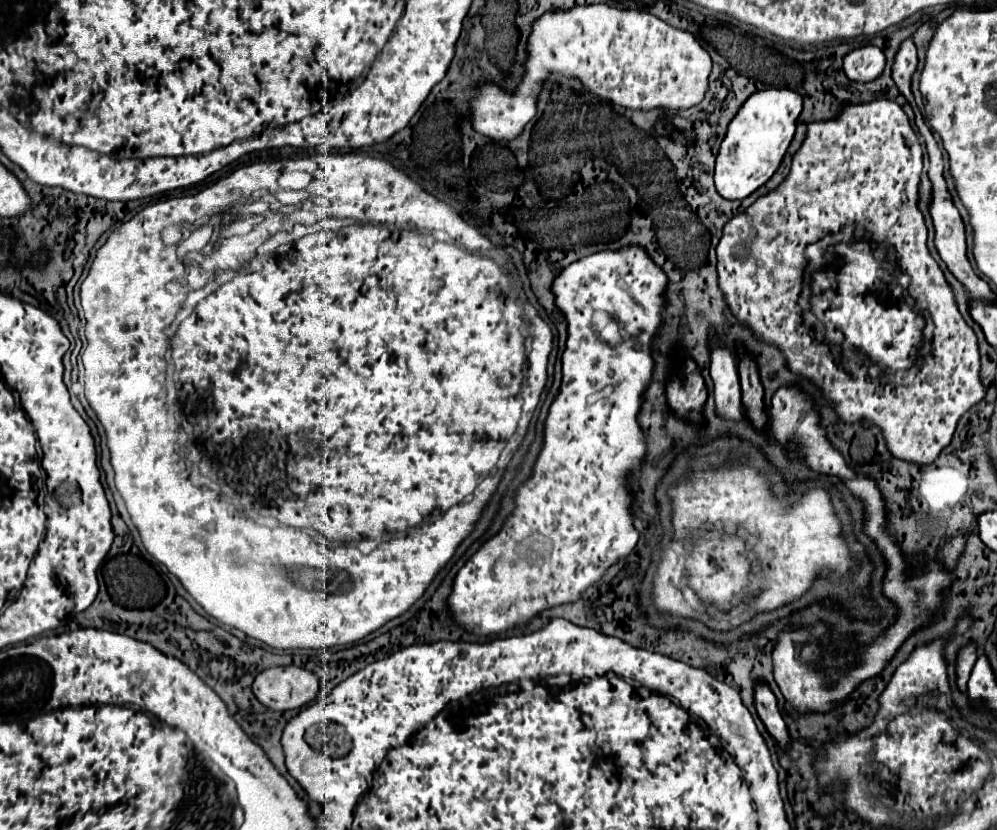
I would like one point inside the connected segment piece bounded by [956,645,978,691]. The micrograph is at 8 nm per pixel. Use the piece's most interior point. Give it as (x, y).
(967, 657)

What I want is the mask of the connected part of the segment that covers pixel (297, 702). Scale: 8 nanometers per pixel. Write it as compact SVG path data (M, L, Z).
M288 665L264 669L252 685L256 699L274 711L298 709L318 697L318 675L314 671Z

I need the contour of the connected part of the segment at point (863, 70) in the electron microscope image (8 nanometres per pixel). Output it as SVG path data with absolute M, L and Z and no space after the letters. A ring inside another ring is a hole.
M864 45L860 49L854 49L844 57L844 73L852 81L860 83L874 81L882 75L884 67L886 67L884 51L874 45Z

